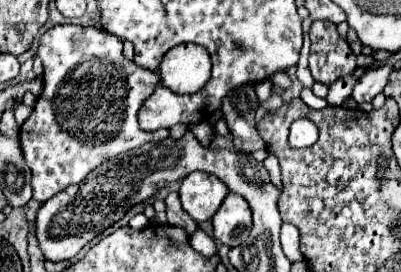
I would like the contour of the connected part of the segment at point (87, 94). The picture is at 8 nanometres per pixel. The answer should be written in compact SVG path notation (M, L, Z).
M54 25L40 37L36 55L42 59L44 65L44 89L38 95L32 115L20 127L20 147L32 171L34 199L40 203L64 191L68 185L82 181L92 169L96 169L104 161L130 149L142 147L144 143L154 143L168 137L168 129L148 133L138 127L138 109L142 101L154 93L156 85L162 83L174 93L198 93L210 79L210 57L202 45L176 45L162 57L158 71L146 71L140 69L134 61L124 61L122 41L96 27Z

